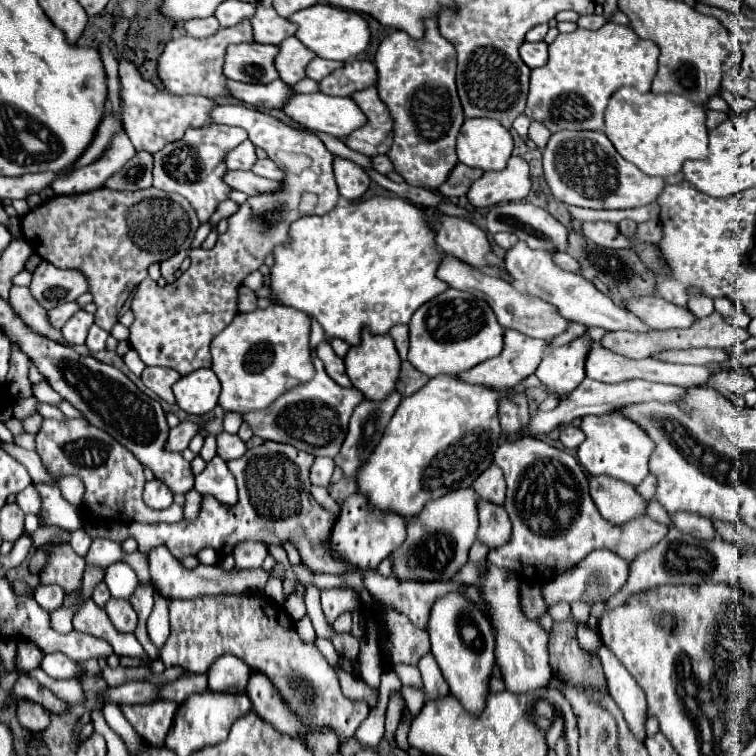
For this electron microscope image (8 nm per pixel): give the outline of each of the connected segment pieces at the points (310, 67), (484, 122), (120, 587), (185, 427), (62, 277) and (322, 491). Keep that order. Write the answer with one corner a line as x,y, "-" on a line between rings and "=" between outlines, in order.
313,58
309,64
307,64
307,78
319,82
321,78
325,78
327,74
331,74
333,70
337,70
339,66
343,66
343,62
335,62
335,60
323,60
323,58
=
467,118
459,138
457,156
459,162
481,170
503,170
513,152
511,134
495,120
=
115,562
115,564
107,566
105,584
113,598
129,598
133,594
133,590
139,586
139,580
129,564
=
181,422
179,426
171,428
169,440
167,440
167,450
183,452
183,450
189,446
191,438
193,438
195,434
199,434
201,428
203,428
203,426
197,424
197,422
=
41,260
33,272
31,296
51,310
65,302
75,302
83,292
87,292
87,278
77,270
61,270
51,266
47,260
=
312,485
310,493
315,501
319,502
323,508
331,510
333,514
339,514
339,506
333,502
333,498
331,498
331,496
329,496
329,492
327,492
327,488
321,488
321,486

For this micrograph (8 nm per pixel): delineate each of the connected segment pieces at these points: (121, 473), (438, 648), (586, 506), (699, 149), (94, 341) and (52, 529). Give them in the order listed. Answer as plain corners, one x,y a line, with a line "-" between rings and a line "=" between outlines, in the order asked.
43,418
43,424
35,434
35,452
39,454
39,458
43,458
43,466
47,466
51,474
77,474
77,478
83,480
85,494
81,512
89,522
175,524
183,520
183,508
177,504
165,510
151,510
145,506
141,498
146,483
143,464
125,446
113,440
107,432
91,426
83,418
67,418
67,420
=
447,594
431,608
427,630
431,636
431,652
451,688
451,694
471,716
479,716
487,704
489,680
495,666
495,636
487,618
461,594
=
523,438
517,442
503,442
495,452
493,462
503,470
507,480
507,498
503,506
513,524
509,542
487,554
487,562
499,568
515,574
529,570
527,574
533,580
549,580
551,576
575,566
597,548
607,548
631,564
641,552
651,550
651,546
669,532
665,524
647,516
621,526
603,520
591,502
587,474
579,462
571,454
553,448
543,440
=
635,88
617,90
605,110
605,136
615,150
649,176
677,174
687,160
707,156
705,110
677,94
641,94
=
93,324
91,330
89,330
89,334
87,334
85,346
87,346
89,350
105,350
105,340
107,340
107,336
109,336
109,334
107,334
103,328
99,328
97,324
=
57,526
38,527
32,534
33,546
39,547
49,541
49,539
57,534
65,532
62,528

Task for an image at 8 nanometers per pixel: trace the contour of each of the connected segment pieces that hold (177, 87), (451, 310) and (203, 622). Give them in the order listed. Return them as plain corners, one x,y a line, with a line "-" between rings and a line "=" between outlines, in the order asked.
249,20
239,22
231,28
219,28
219,32
215,32
209,38
195,40
191,36
181,36
181,38
167,42
167,46
159,58
159,76
165,84
165,88
171,94
179,94
179,96
181,94
199,94
199,96
207,96
207,98
227,96
227,88
225,88
227,78
221,72
225,48
229,44
241,44
241,42
253,42
=
455,288
425,302
413,314
409,330
409,362
429,378
439,374
461,374
503,350
503,326
499,326
491,306
=
221,594
221,596
203,596
203,598
193,598
193,600
171,600
169,614
171,614
171,636
161,650
161,660
165,662
165,666
181,666
193,674
205,674
219,656
233,654
241,658
243,662
247,662
247,666
251,666
253,672
261,672
273,682
275,690
283,696
283,700
291,706
295,716
305,724
309,732
325,730
325,728
335,730
339,744
345,744
349,738
353,738
359,724
367,718
369,714
367,702
357,702
343,696
335,670
327,664
327,660
317,650
317,646
313,642
303,642
299,638
287,614
283,614
283,624
281,624
279,610
271,604
267,606
267,600
263,596

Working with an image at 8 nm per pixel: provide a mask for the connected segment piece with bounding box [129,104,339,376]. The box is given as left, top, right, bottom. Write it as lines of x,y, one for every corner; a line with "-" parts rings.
217,104
211,110
211,120
215,124
243,128
249,134
249,140
263,148
287,178
283,180
281,192
257,194
241,204
239,212
229,218
227,232
219,236
211,250
191,250
191,266
175,284
161,288
151,278
145,278
135,288
131,300
135,322
129,326
129,346
139,354
145,366
167,366
181,376
199,368
211,368
211,338
215,338
215,334
219,334
237,314
237,290
243,284
243,278
257,270
275,246
289,240
291,222
303,216
303,196
307,192
317,196
311,214
327,214
339,200
333,178
333,154
317,136
295,130
265,112
241,104

